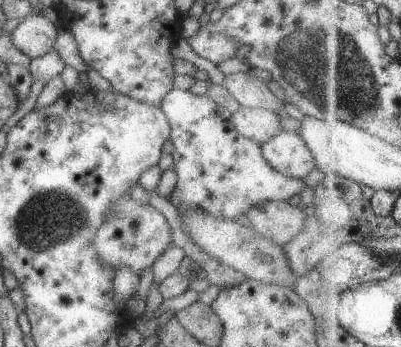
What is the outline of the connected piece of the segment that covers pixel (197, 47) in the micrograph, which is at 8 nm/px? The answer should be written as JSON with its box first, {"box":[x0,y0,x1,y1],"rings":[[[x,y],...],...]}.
{"box":[186,29,238,65],"rings":[[[199,29],[197,32],[186,39],[192,51],[199,57],[207,59],[217,65],[230,57],[235,57],[234,53],[238,43],[227,36],[208,32],[205,29]]]}

